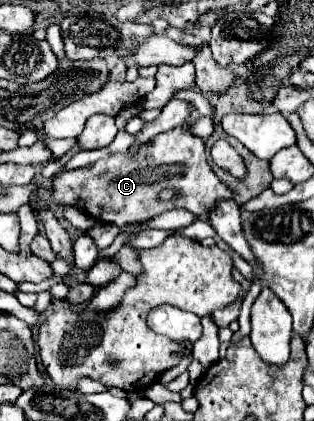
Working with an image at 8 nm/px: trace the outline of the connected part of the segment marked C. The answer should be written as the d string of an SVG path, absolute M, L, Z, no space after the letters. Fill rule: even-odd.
M193 110L193 116L189 120L165 134L159 134L151 146L141 148L137 154L123 152L107 156L99 162L95 162L89 168L77 168L63 172L53 182L53 200L55 204L81 204L97 222L115 224L119 228L131 226L131 224L143 224L147 220L153 220L155 216L173 210L183 208L193 212L195 216L205 218L213 208L215 202L233 198L233 190L223 184L211 166L207 164L205 152L203 152L203 138L191 134L191 124L199 120L199 112ZM163 188L175 188L179 192L177 200L161 202L159 192Z

